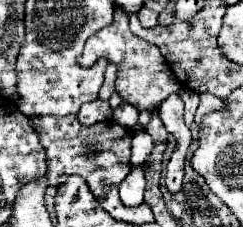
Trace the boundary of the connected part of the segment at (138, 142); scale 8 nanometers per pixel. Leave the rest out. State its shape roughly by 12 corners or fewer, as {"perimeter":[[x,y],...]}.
{"perimeter":[[135,132],[131,168],[143,166],[153,150],[147,132]]}

